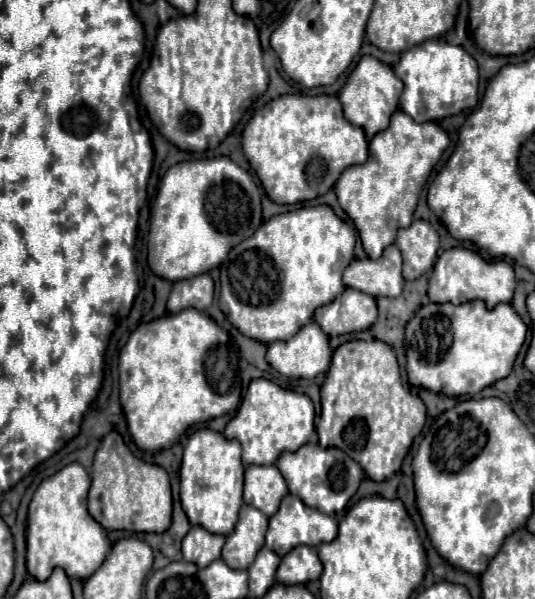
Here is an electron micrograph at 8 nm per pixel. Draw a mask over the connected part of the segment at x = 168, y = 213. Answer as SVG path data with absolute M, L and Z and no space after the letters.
M230 157L176 163L160 181L150 217L148 265L168 281L180 281L218 267L240 241L260 227L260 187Z

